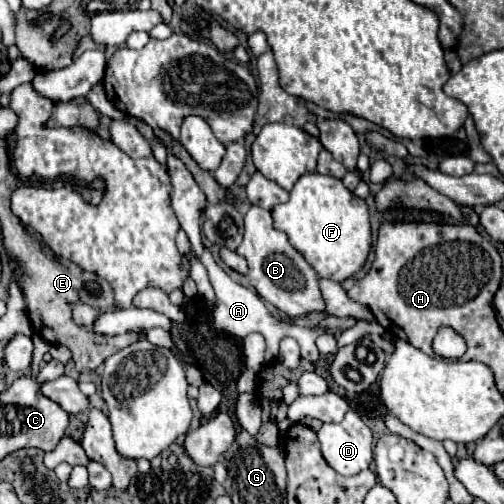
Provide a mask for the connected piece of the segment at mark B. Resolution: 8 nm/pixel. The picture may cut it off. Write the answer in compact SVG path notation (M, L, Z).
M251 205L245 215L245 237L241 247L237 249L241 257L247 261L247 279L257 289L257 293L277 307L279 311L287 313L289 317L303 317L309 313L325 315L327 305L319 289L319 275L307 263L307 259L289 243L287 235L273 227L271 211L261 209L259 205Z

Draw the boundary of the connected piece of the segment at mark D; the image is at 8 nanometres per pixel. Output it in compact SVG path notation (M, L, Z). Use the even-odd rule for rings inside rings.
M349 411L341 423L323 425L319 435L325 461L341 475L357 475L373 459L373 435L363 419Z

